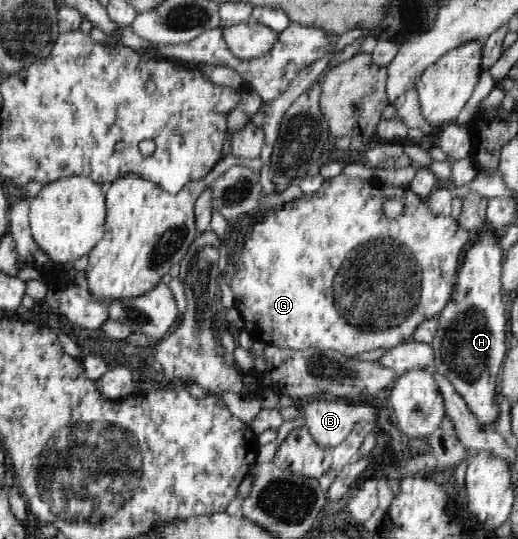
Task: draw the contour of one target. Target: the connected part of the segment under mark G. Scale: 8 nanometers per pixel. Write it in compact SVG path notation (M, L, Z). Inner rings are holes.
M344 173L335 177L324 179L318 191L311 195L302 196L283 205L278 211L265 211L265 217L261 223L257 223L251 231L251 236L241 251L241 259L238 262L238 269L233 280L230 281L231 294L234 295L234 308L241 314L243 327L253 340L262 341L265 344L272 344L281 349L293 349L304 351L315 347L316 349L333 349L346 357L356 356L384 348L385 351L398 347L402 342L407 342L412 333L427 319L441 317L443 309L451 301L454 293L455 283L458 281L457 269L459 269L459 253L469 243L471 233L460 223L456 223L450 217L435 214L429 209L423 198L415 195L408 187L385 187L381 189L371 181L361 177L349 177ZM386 197L403 200L403 212L397 218L387 218L383 212L383 200Z

